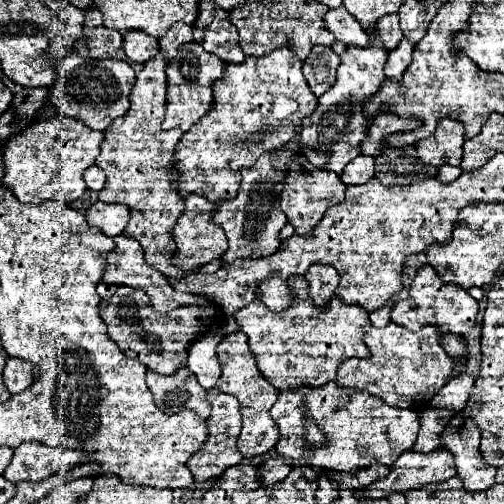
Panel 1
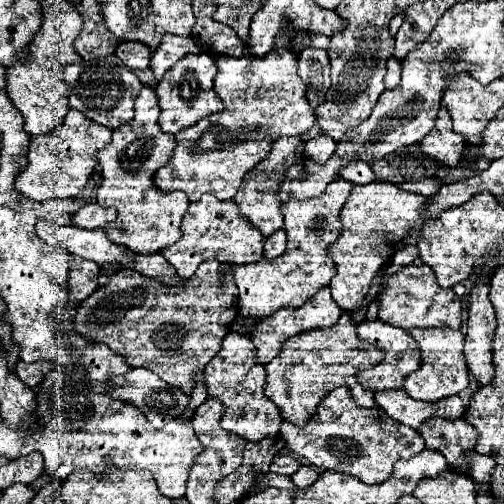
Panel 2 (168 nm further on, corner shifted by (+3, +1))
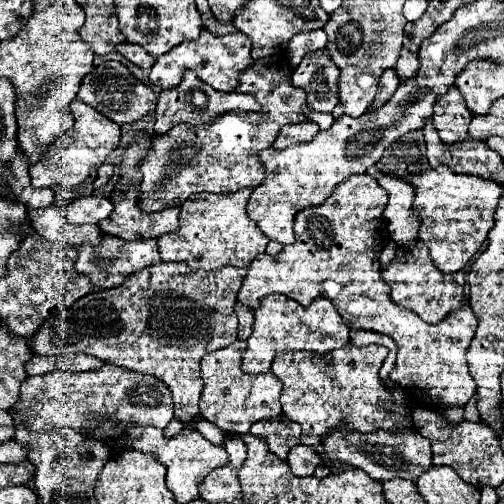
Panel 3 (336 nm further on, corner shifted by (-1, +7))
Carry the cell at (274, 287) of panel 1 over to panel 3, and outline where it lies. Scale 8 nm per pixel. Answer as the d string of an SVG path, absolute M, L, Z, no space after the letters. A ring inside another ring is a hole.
M370 174L362 176L350 176L344 180L330 200L322 204L322 208L306 208L298 212L294 232L296 232L296 242L288 244L282 248L280 254L268 256L260 254L250 266L248 266L248 276L242 284L242 290L238 294L238 302L250 304L252 308L258 306L258 300L268 294L284 294L292 300L296 300L302 306L310 306L316 298L328 298L346 326L350 330L372 330L390 336L396 346L398 346L398 358L396 366L390 372L390 380L398 382L402 388L406 388L420 404L432 406L432 408L444 408L444 406L464 406L476 392L474 378L468 372L466 364L466 350L474 338L476 332L476 314L472 312L470 304L466 302L458 310L450 312L446 320L438 324L426 324L416 312L410 312L406 308L396 306L390 300L390 288L384 282L380 274L380 252L386 244L386 224L384 224L384 208L388 204L388 192L378 184L378 180Z

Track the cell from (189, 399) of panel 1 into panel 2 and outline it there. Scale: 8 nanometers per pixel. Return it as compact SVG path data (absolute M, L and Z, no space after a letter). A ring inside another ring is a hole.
M132 368L126 378L114 378L114 398L134 402L152 426L164 426L168 420L182 416L190 404L190 394L170 386L146 368Z

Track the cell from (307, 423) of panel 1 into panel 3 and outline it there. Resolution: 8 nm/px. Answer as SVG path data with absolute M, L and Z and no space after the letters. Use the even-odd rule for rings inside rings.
M338 430L322 442L322 452L324 458L348 464L352 468L360 468L378 482L386 482L392 478L416 482L432 466L430 442L426 442L424 436L418 436L418 432L406 432L406 436L390 436L390 432L372 432L362 436L360 432L346 434Z

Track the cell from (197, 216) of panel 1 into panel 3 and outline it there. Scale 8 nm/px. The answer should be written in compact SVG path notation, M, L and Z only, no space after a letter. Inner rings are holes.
M244 188L226 194L194 194L180 206L180 226L158 238L160 258L164 262L186 262L194 270L216 270L222 266L250 266L264 252L268 240L246 214L246 202L252 190Z

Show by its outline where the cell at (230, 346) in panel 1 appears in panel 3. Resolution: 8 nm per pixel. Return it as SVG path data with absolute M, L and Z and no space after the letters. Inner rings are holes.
M236 340L234 344L206 354L202 358L202 380L204 380L204 390L200 396L200 412L202 418L216 424L222 432L236 432L236 434L246 434L250 426L258 420L264 418L274 418L282 414L280 408L280 390L282 382L272 374L254 374L248 376L240 370L242 364L242 352L246 350L246 340Z

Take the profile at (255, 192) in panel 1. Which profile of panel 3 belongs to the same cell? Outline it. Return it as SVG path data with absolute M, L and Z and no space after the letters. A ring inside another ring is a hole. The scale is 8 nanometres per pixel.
M298 122L298 124L290 124L290 126L284 126L278 134L278 138L274 140L274 148L286 148L286 146L292 146L292 144L300 144L300 142L310 142L316 134L320 132L318 124L316 122Z

